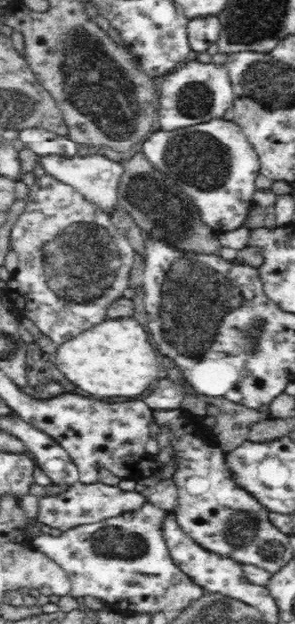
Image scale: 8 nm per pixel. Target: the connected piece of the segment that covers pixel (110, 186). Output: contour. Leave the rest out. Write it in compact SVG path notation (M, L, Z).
M97 153L86 156L77 154L72 158L52 155L43 157L41 161L46 173L54 175L62 182L81 191L82 194L88 195L104 211L108 211L112 206L117 205L118 185L125 171L122 162L110 160L104 154Z

